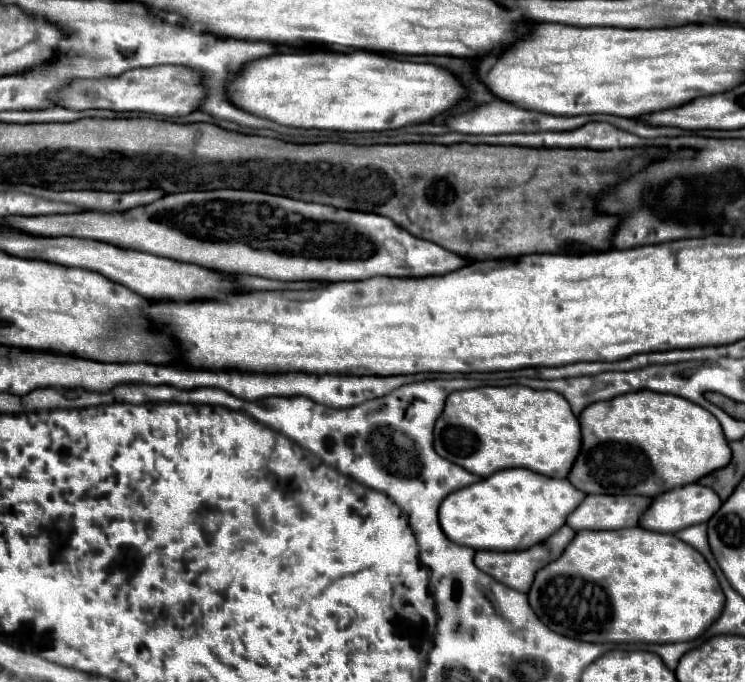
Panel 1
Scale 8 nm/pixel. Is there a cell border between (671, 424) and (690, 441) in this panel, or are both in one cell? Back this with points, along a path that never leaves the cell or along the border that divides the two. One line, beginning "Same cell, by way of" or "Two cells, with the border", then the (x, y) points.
Same cell, by way of (687, 432)

